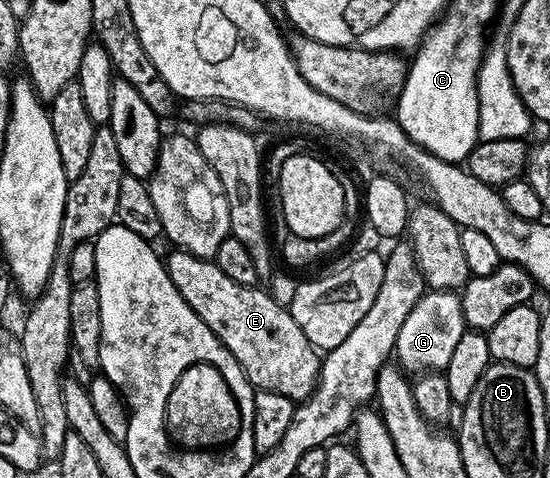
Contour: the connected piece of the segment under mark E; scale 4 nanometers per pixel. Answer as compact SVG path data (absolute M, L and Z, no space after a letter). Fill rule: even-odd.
M171 250L165 256L165 267L173 286L185 298L185 302L213 330L213 334L237 358L241 370L247 375L247 381L252 388L260 392L272 392L273 394L285 394L285 398L302 402L311 396L315 388L315 381L319 378L320 353L305 338L301 326L293 319L290 311L283 308L267 292L262 292L262 287L241 286L241 282L233 282L215 264L214 259L202 260L200 256L194 256L182 250Z

